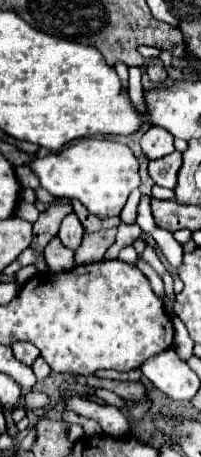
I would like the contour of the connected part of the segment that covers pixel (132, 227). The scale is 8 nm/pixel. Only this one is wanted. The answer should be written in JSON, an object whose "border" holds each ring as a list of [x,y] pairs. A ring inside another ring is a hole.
{"border":[[[122,222],[122,224],[118,226],[116,242],[108,248],[108,252],[104,254],[104,260],[116,260],[116,258],[118,258],[118,252],[120,252],[124,246],[132,244],[132,242],[138,238],[138,234],[140,234],[138,224],[124,224],[124,222]]]}

